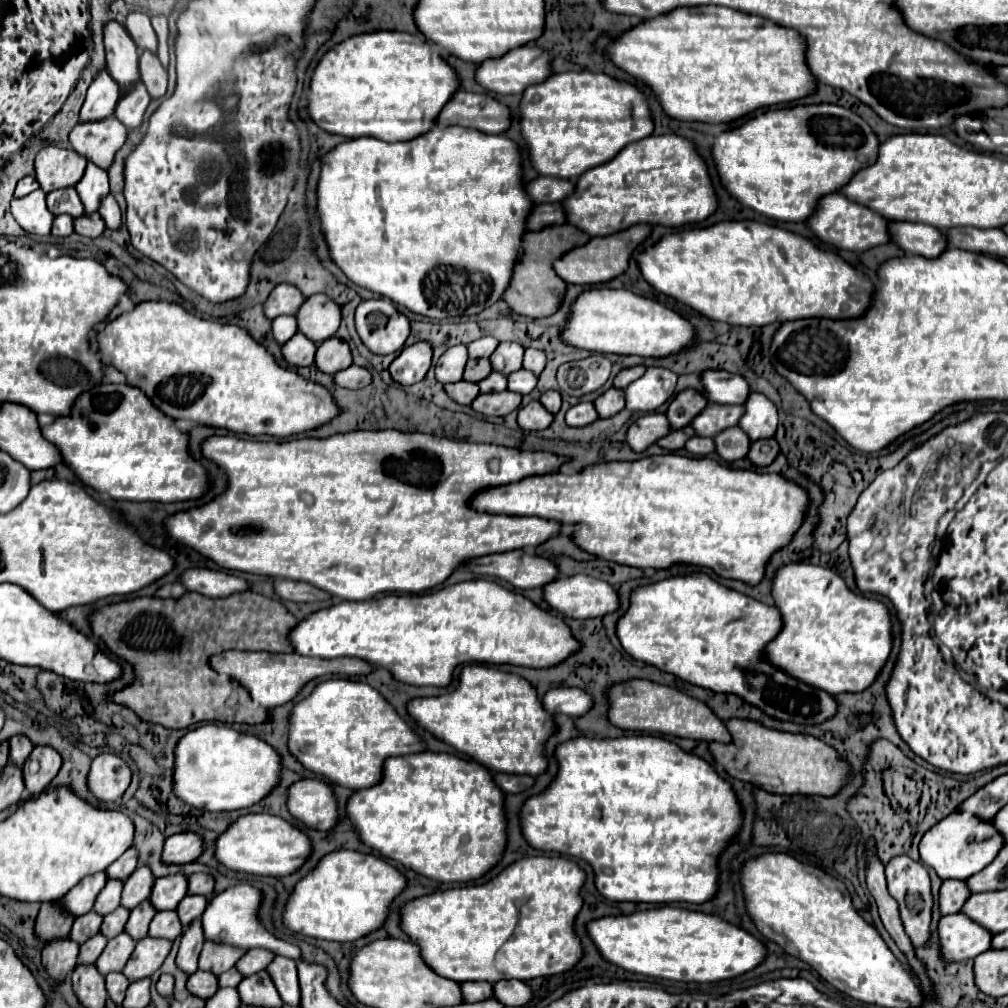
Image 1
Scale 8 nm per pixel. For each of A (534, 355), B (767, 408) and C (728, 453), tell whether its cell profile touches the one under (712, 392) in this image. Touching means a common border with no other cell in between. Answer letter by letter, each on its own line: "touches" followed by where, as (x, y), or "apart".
A: apart
B: touches (747, 398)
C: apart

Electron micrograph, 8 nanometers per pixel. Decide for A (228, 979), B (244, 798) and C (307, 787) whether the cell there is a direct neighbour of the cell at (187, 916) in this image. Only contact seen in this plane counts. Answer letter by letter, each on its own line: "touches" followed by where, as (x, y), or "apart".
A: apart
B: apart
C: apart

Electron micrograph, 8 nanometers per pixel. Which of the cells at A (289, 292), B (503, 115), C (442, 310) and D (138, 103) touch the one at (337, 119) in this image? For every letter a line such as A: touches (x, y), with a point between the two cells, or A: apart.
A: apart
B: touches (443, 106)
C: touches (390, 141)
D: apart

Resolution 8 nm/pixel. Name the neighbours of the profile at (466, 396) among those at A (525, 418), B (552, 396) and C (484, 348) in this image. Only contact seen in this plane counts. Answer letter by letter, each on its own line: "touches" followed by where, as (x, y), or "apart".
A: apart
B: apart
C: apart

